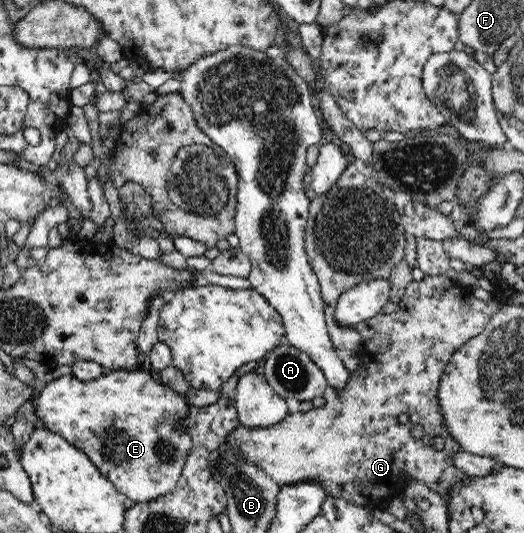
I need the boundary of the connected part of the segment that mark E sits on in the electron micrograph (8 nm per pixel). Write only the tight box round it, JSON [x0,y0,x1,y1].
[36,371,194,503]

